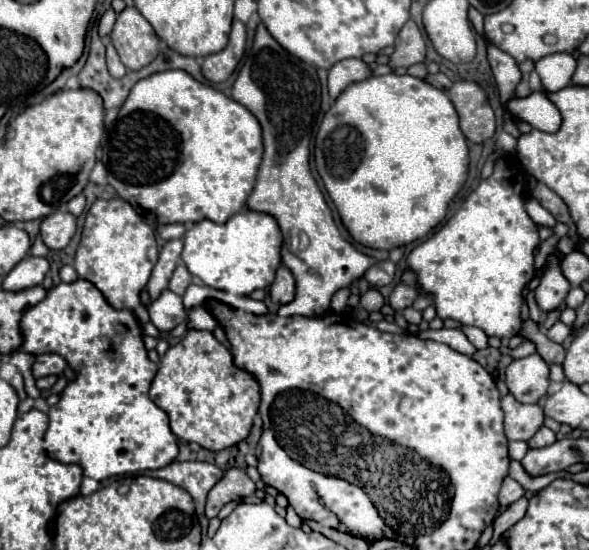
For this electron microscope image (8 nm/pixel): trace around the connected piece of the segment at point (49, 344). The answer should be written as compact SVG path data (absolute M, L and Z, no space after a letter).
M77 279L51 287L41 303L27 309L21 317L21 333L23 343L19 351L31 355L61 355L75 371L75 379L67 381L59 395L59 403L49 409L45 449L53 459L81 465L83 475L97 481L137 471L155 471L175 461L179 447L177 437L171 433L167 413L149 399L149 387L157 373L157 365L147 357L143 327L133 311L111 307L91 281Z

